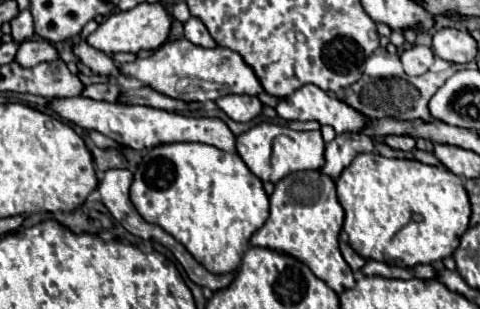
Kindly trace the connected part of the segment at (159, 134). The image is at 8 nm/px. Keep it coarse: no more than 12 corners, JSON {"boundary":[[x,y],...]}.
{"boundary":[[51,99],[67,121],[131,149],[207,143],[235,151],[217,117]]}

